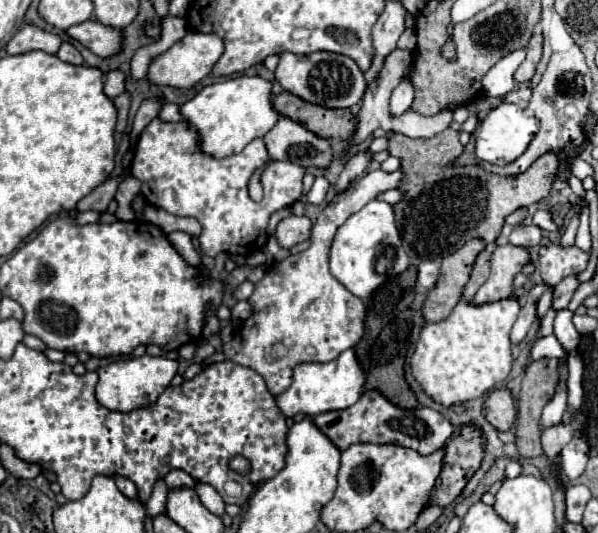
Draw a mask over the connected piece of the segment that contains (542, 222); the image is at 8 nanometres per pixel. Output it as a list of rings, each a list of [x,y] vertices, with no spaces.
[[[536,211],[532,221],[534,221],[538,227],[546,229],[546,231],[560,231],[560,229],[558,229],[558,225],[554,223],[554,219],[552,219],[552,215],[550,215],[548,211]]]

